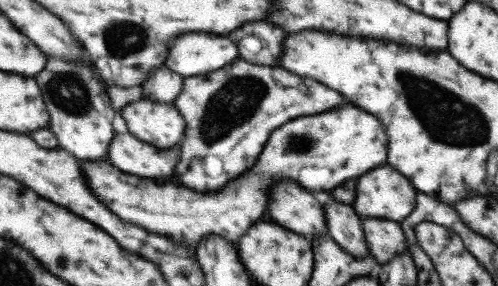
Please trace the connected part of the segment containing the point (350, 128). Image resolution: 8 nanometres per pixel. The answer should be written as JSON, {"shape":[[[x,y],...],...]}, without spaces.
{"shape":[[[343,101],[331,110],[298,117],[273,131],[265,149],[258,157],[258,163],[255,163],[255,166],[247,171],[247,174],[236,178],[234,182],[229,183],[227,187],[219,192],[198,193],[185,186],[159,185],[153,178],[143,178],[121,171],[111,161],[79,160],[79,164],[85,169],[85,175],[89,177],[89,183],[91,183],[91,189],[95,191],[95,195],[101,201],[105,201],[107,207],[113,209],[113,213],[117,213],[121,219],[125,219],[129,223],[135,223],[135,225],[139,225],[149,230],[149,232],[161,234],[179,242],[179,244],[194,251],[195,257],[199,242],[203,242],[203,238],[207,234],[225,235],[231,241],[243,237],[249,231],[249,227],[253,227],[253,223],[259,221],[259,217],[267,211],[267,189],[272,187],[275,180],[285,178],[305,185],[311,193],[329,193],[347,180],[358,178],[369,170],[382,166],[386,163],[386,155],[387,134],[385,134],[383,124],[379,122],[377,116],[371,115],[371,112],[363,111],[363,108],[355,107],[347,101]]]}

